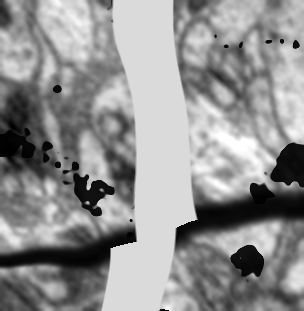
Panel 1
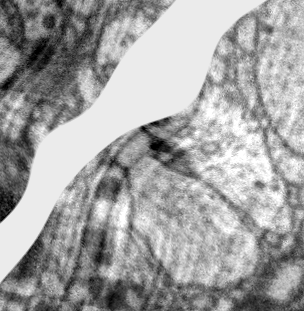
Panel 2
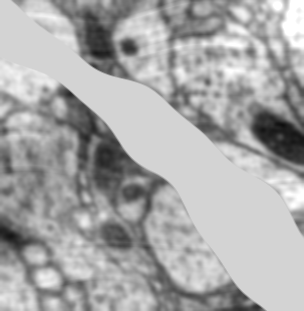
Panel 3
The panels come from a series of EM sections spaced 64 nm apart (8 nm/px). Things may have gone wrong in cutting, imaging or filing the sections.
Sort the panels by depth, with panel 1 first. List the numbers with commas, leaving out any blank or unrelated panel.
1, 2, 3

